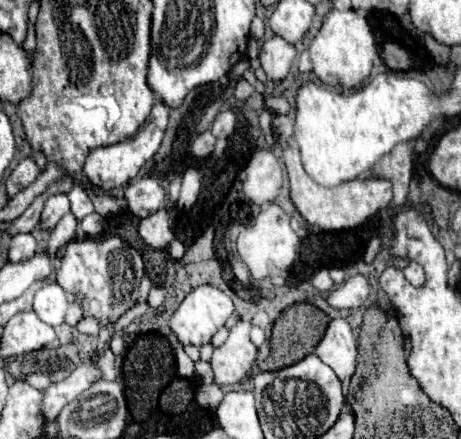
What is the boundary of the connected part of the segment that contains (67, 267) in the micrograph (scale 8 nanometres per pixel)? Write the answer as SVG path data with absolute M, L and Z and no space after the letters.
M95 236L67 244L57 270L57 282L63 290L79 296L83 316L93 316L99 326L107 326L137 304L143 274L143 258L131 244L119 236Z

